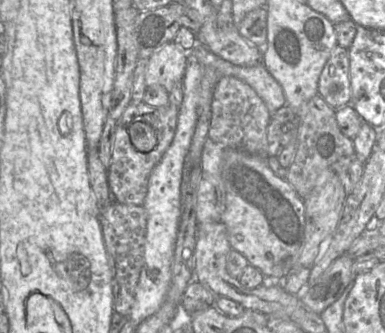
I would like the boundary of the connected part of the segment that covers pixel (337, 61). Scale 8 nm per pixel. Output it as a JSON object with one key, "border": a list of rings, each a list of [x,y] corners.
{"border":[[[336,45],[318,80],[318,94],[337,110],[351,102],[348,49]]]}

